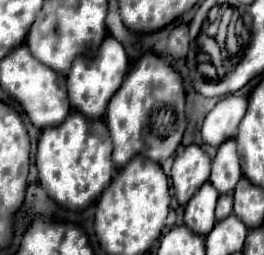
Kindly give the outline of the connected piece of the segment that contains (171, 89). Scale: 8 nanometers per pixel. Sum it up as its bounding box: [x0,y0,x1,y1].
[104,54,186,170]

